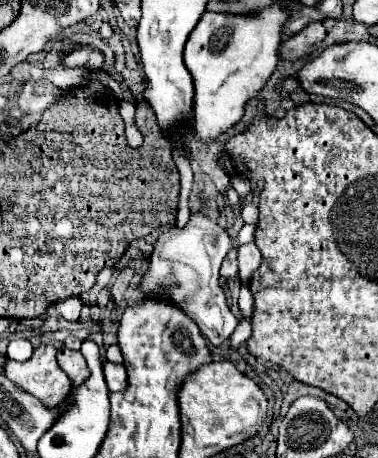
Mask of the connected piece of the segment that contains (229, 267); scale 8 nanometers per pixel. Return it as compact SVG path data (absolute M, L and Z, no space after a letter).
M230 250L228 256L224 258L222 268L220 268L220 276L224 280L236 280L238 278L238 256L236 256L236 250Z

